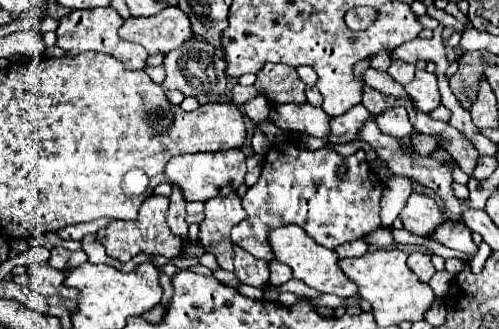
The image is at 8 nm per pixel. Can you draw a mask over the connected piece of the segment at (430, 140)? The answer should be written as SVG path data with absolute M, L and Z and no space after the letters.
M417 134L417 136L411 138L411 146L413 146L413 150L415 150L417 154L421 154L421 156L431 156L431 152L433 152L437 146L441 146L441 144L437 142L435 136Z

